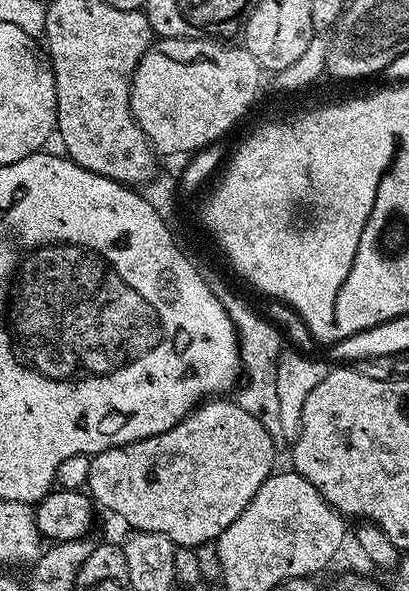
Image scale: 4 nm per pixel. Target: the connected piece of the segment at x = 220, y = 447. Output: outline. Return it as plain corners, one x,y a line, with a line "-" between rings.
216,396
211,400
205,400
195,410
190,411
181,422
174,424
174,428
170,428
158,436
150,436
149,438
143,438
125,446
115,446
109,450
104,450
100,454
91,455
88,463
86,490
93,503
97,507
105,506
110,513
117,514
128,525
128,528
132,530
164,534
176,547
196,547
203,542
216,542
220,534
226,532
226,528
230,528
230,524
234,524
234,520
238,520
238,516
242,516
246,504
250,504
250,500
254,500
258,488
262,488
264,481
273,474
275,466
272,465
275,464
276,456
278,456
278,449
272,443
271,436
263,424
252,416
250,412
246,412
245,408
240,406
238,401
231,400
231,402
227,402
228,400
224,396

